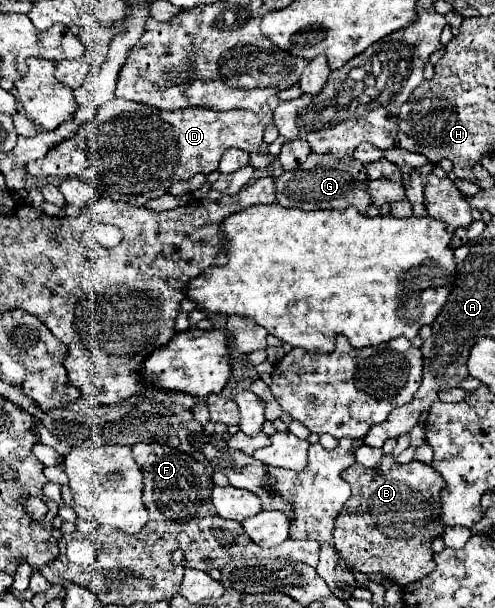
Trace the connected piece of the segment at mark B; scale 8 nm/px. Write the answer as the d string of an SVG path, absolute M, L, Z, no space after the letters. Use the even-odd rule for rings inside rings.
M409 433L403 434L397 439L394 454L386 454L380 466L366 468L356 462L342 472L342 478L352 488L352 498L344 504L332 532L336 550L352 570L392 576L400 588L434 570L430 542L444 532L444 526L440 526L440 490L444 486L440 474L436 474L430 464L416 460L408 464L394 462L394 456L401 454L410 443Z

